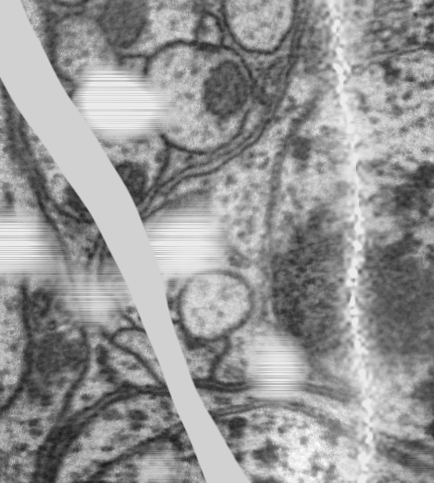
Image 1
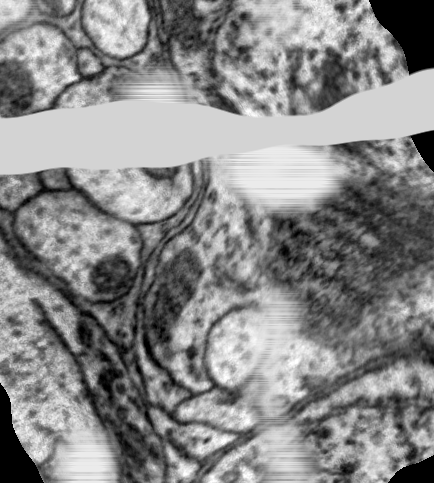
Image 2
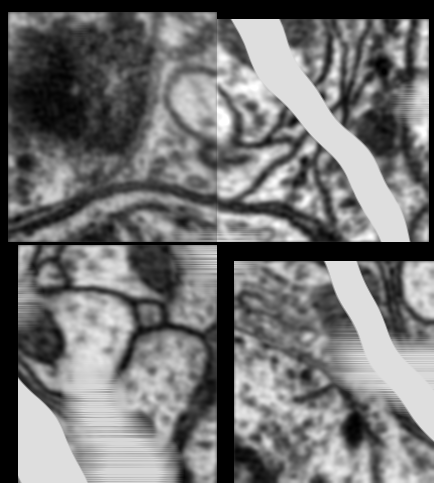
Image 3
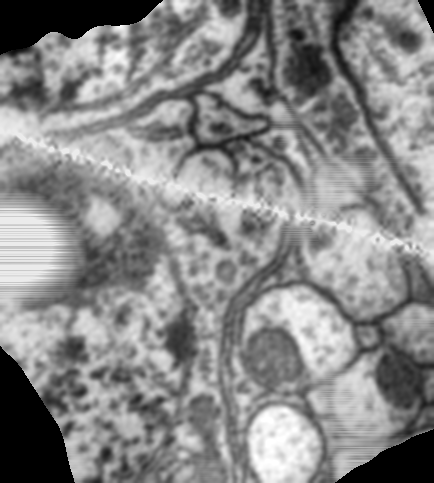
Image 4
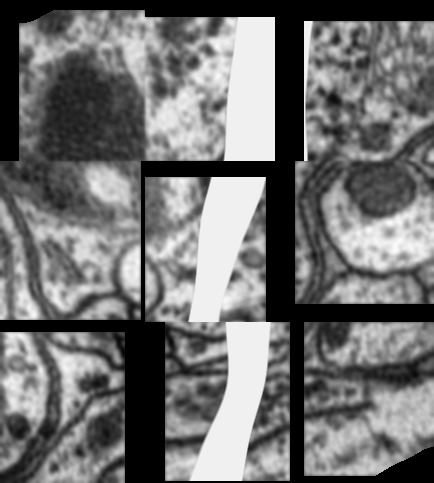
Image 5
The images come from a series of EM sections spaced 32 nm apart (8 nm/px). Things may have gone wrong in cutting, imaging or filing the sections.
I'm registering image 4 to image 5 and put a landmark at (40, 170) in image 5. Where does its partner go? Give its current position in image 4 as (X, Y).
(57, 166)

